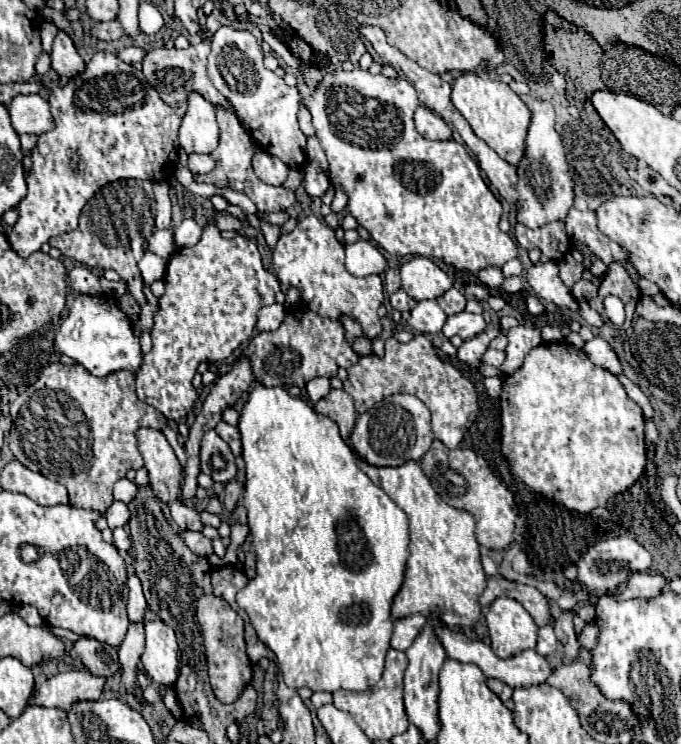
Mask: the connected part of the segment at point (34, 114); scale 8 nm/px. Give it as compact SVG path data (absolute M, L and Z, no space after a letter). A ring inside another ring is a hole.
M40 94L16 96L8 106L8 112L18 134L44 134L54 128L50 106Z

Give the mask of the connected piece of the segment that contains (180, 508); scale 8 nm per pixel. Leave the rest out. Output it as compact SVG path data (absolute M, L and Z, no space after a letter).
M174 500L170 504L170 514L174 518L174 522L182 528L182 530L202 530L202 522L200 516L194 508L188 508L182 500Z

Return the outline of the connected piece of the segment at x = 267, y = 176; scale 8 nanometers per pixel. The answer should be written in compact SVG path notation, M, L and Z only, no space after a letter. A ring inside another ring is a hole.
M264 150L254 154L252 166L254 166L256 176L264 184L272 184L272 186L282 186L288 176L288 170L290 170L280 158L274 158L272 154L266 154Z

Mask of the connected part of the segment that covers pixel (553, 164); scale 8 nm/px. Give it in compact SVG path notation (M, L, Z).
M529 94L520 96L522 101L530 108L532 120L526 134L526 154L522 162L518 162L518 210L516 220L528 228L540 228L548 222L564 220L568 210L574 206L574 182L570 174L570 166L566 162L564 146L554 130L554 108L550 102L535 98Z

